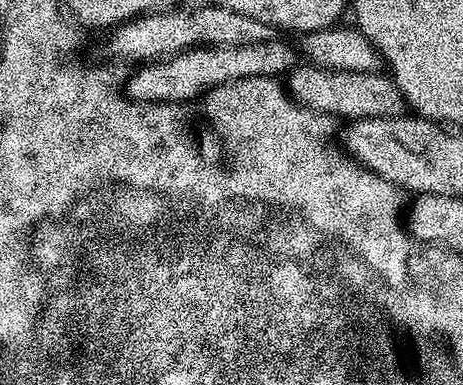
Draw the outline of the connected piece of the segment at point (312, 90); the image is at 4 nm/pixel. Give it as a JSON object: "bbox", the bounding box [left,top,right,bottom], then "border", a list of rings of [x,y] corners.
{"bbox":[287,63,407,122],"border":[[[301,63],[288,74],[287,92],[299,105],[306,105],[316,113],[327,113],[334,119],[349,117],[350,122],[372,117],[400,117],[407,109],[405,97],[397,84],[392,77],[381,71],[352,73],[319,69],[315,65]]]}

